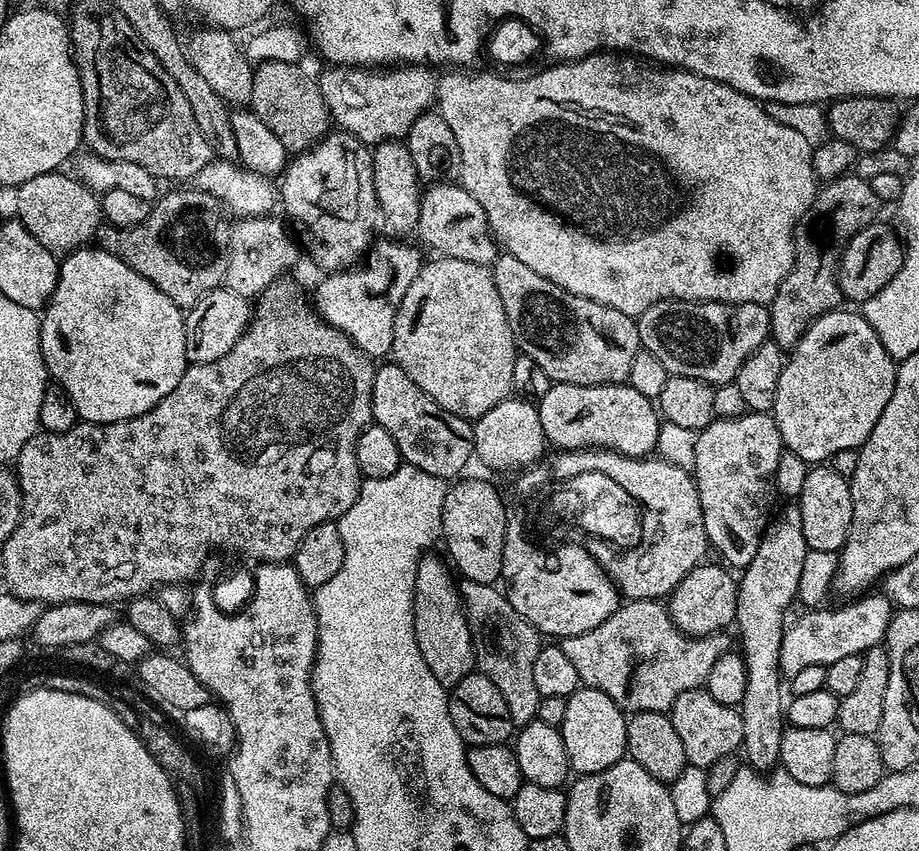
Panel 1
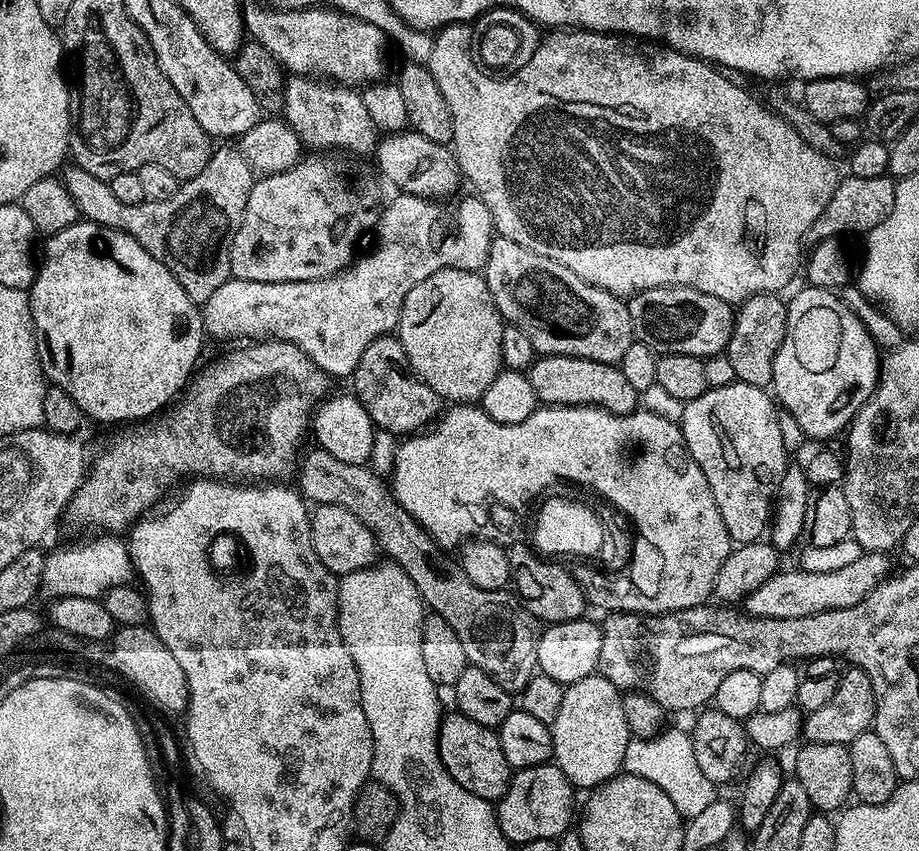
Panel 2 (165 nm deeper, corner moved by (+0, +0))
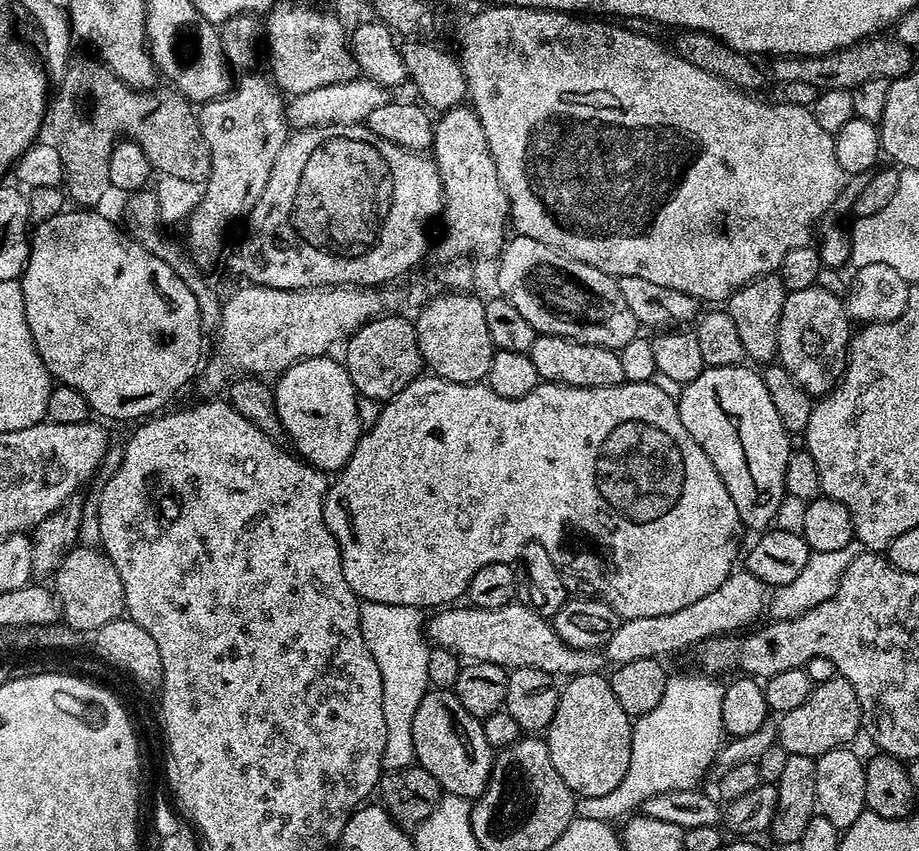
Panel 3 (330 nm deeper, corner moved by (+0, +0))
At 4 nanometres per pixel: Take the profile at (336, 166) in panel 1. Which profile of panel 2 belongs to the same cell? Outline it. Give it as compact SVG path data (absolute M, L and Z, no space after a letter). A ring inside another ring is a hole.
M311 76L287 77L284 86L283 119L300 135L301 145L312 150L336 150L345 148L356 156L371 157L376 151L378 130L366 110L363 95L355 87L329 82Z

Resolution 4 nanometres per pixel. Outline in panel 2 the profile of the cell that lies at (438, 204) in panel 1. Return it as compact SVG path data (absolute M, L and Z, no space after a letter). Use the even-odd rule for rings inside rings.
M405 130L390 132L379 137L374 153L374 161L380 172L400 192L408 192L411 196L427 196L429 198L448 198L459 184L462 184L462 173L456 167L455 155L446 144L430 142L422 134Z

